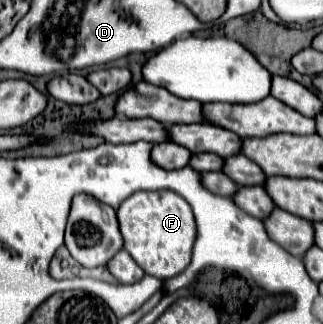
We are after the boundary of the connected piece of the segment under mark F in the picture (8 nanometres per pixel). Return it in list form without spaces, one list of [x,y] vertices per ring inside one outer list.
[[[136,191],[116,211],[124,249],[144,269],[144,273],[170,279],[186,269],[196,237],[196,223],[190,205],[172,191]]]

